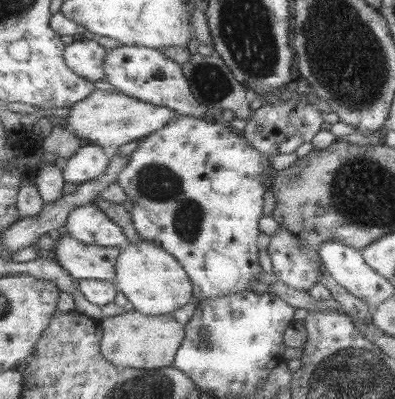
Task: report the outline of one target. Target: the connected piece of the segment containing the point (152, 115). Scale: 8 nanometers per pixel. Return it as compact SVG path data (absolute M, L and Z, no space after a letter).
M101 91L95 92L85 100L73 105L66 117L67 128L82 139L87 139L89 145L99 145L108 150L123 146L131 140L139 140L157 132L165 125L175 120L177 112L168 106L157 106L130 97L128 94Z

